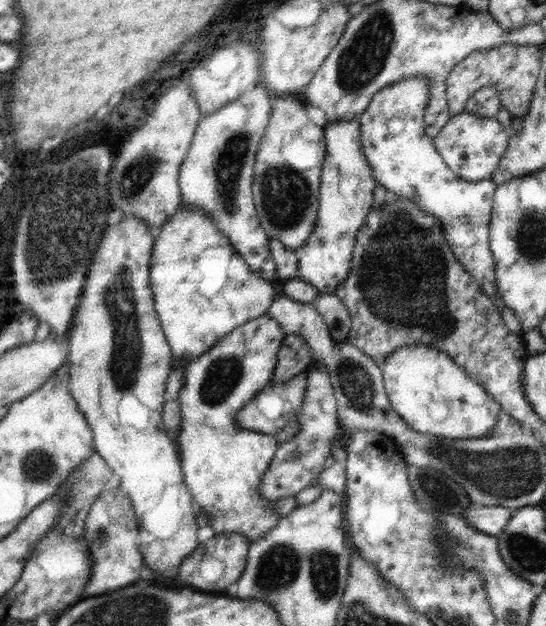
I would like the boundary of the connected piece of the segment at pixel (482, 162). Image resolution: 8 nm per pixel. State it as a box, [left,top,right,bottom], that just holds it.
[432,111,511,181]

